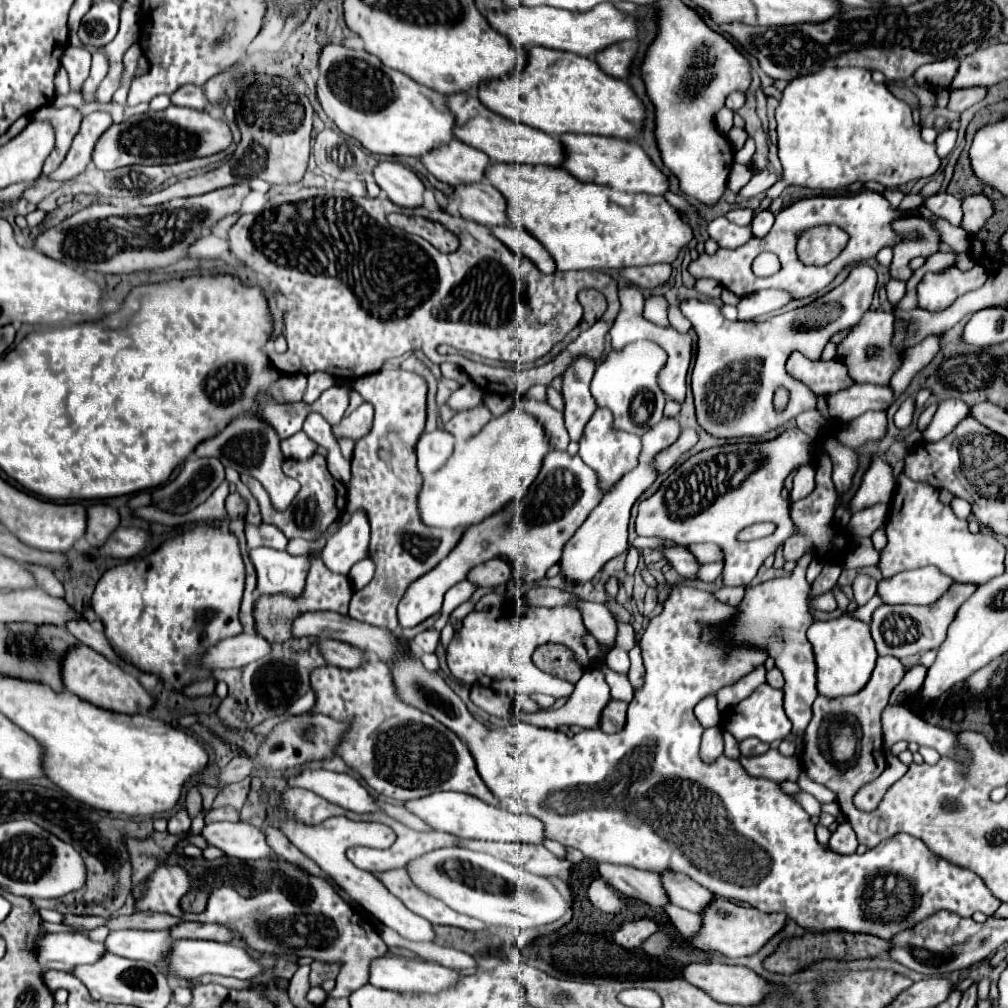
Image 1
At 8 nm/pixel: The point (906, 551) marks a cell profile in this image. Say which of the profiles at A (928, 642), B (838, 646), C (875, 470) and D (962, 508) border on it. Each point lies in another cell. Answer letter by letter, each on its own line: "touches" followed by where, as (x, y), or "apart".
A: touches (966, 583)
B: apart
C: touches (895, 487)
D: touches (955, 513)

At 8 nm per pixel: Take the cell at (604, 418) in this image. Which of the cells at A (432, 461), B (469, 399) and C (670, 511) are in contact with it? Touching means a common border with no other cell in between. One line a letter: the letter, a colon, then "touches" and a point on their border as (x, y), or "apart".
A: apart
B: apart
C: apart

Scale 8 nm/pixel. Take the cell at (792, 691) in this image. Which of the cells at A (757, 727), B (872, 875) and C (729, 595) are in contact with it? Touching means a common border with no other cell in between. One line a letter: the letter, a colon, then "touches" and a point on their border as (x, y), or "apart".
A: touches (785, 712)
B: touches (748, 645)
C: touches (743, 598)

